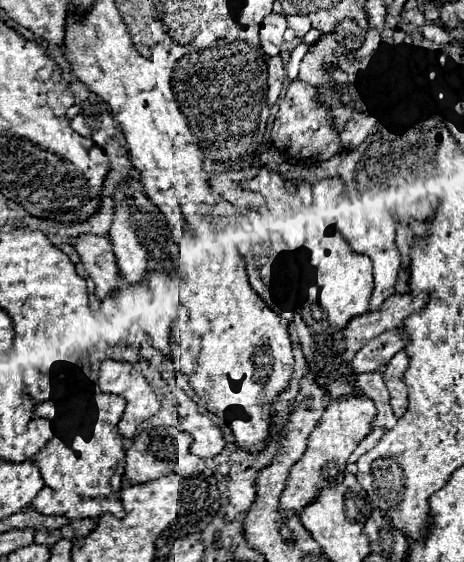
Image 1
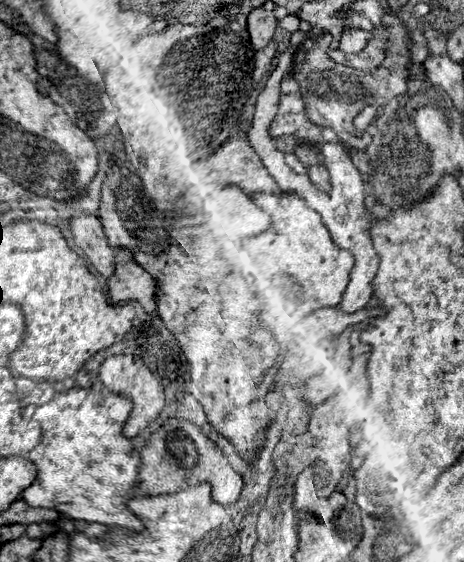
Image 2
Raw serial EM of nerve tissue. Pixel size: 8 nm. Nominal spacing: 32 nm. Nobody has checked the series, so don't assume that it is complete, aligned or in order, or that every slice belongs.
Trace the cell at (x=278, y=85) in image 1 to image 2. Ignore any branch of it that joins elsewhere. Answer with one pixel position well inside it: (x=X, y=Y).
(x=264, y=58)

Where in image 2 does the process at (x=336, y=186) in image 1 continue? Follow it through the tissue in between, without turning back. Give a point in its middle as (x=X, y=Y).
(x=319, y=176)

